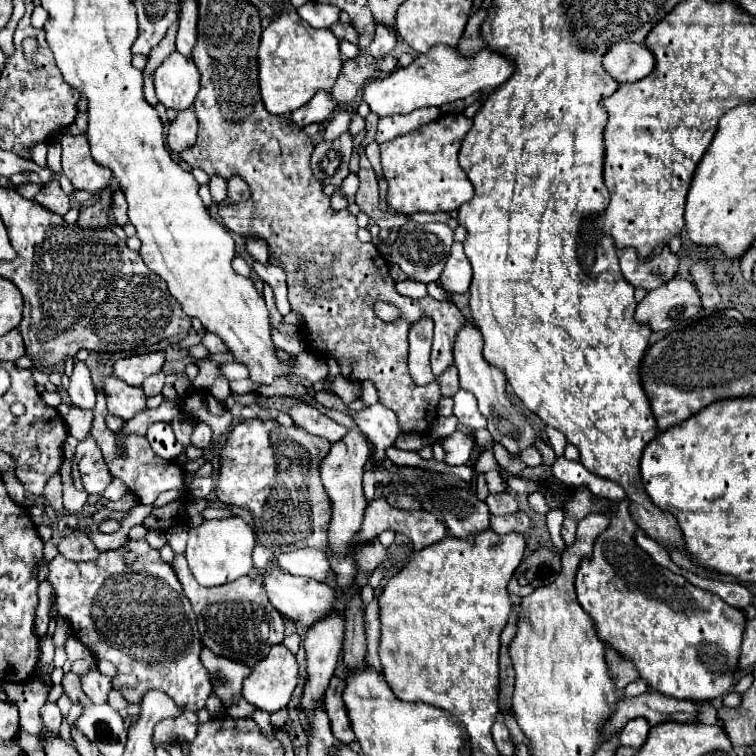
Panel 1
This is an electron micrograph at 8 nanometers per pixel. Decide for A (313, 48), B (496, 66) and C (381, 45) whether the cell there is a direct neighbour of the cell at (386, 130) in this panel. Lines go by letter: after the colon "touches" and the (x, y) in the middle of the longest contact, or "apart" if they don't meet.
A: apart
B: touches (412, 111)
C: apart

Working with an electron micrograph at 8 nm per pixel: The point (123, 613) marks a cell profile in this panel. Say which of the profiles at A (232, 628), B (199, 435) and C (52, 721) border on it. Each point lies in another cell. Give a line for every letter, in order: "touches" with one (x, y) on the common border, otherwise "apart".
A: touches (189, 601)
B: apart
C: apart

